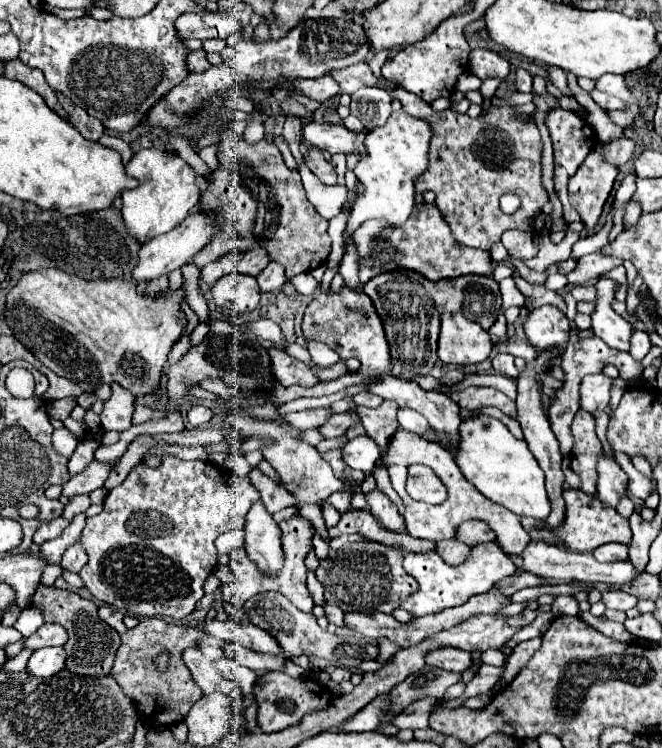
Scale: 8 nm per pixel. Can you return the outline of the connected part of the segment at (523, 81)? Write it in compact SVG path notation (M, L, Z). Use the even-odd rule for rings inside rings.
M524 69L516 71L516 89L520 93L532 93L532 77L528 71L524 71Z

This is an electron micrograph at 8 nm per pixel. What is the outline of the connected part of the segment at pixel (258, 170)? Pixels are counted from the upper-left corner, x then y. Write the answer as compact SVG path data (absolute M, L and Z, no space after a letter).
M232 125L218 131L218 169L202 193L202 209L222 211L226 223L212 237L212 241L194 257L198 267L216 261L232 249L248 249L262 245L268 249L270 259L286 267L286 277L320 267L330 253L328 221L322 219L312 203L306 199L298 171L292 171L278 147L266 139L250 145L240 135L232 133Z

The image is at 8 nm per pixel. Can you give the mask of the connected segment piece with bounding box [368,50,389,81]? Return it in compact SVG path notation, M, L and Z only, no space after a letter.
M384 50L375 55L370 56L368 64L372 69L374 75L380 79L380 81L384 81L384 78L381 74L382 65L385 63L386 59L389 56L389 52Z

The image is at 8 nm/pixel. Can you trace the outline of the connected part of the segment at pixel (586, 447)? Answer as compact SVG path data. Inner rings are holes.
M578 409L570 425L574 447L572 447L572 469L582 479L582 491L588 495L596 493L596 461L602 451L602 443L596 437L596 423L588 411Z

